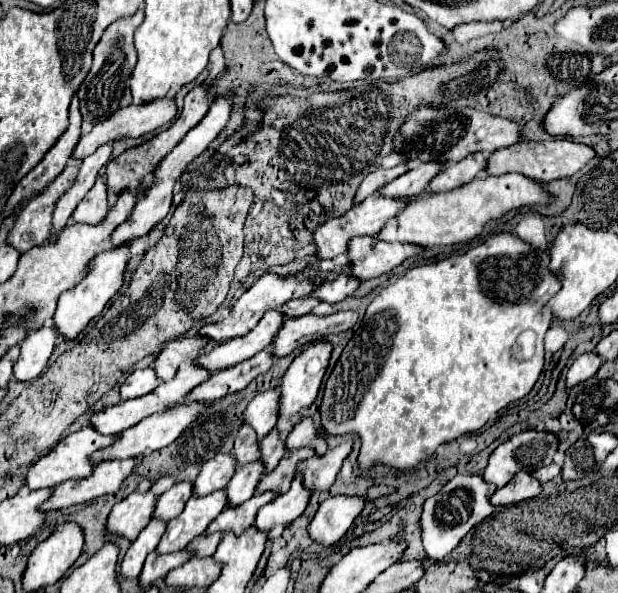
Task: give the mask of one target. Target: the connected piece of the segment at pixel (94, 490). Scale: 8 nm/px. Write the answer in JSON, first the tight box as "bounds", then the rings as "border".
{"bounds":[39,459,139,511],"border":[[[115,459],[115,461],[103,461],[97,467],[93,467],[91,475],[79,481],[67,481],[59,483],[53,489],[51,499],[47,503],[39,505],[41,511],[55,511],[79,503],[87,503],[95,497],[117,493],[121,483],[129,477],[133,467],[139,463],[139,459]]]}

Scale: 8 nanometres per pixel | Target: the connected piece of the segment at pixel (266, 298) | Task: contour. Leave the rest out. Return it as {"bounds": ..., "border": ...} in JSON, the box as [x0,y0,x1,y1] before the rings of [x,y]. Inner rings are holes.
{"bounds":[199,269,335,343],"border":[[[307,269],[305,275],[307,275],[307,277],[305,277],[303,281],[297,281],[295,275],[279,277],[279,275],[273,275],[273,273],[265,273],[261,279],[255,281],[255,285],[253,285],[249,291],[245,291],[245,293],[235,301],[231,313],[229,313],[223,321],[203,325],[203,327],[199,329],[199,335],[201,335],[201,337],[207,337],[209,341],[215,341],[215,343],[225,343],[225,341],[229,341],[229,339],[243,337],[243,335],[247,335],[247,333],[255,327],[255,323],[257,323],[257,321],[263,317],[263,313],[267,313],[269,309],[277,309],[277,307],[281,307],[281,305],[283,305],[285,301],[289,301],[289,299],[307,297],[321,281],[335,277],[335,275],[331,275],[331,273],[321,275],[317,269]]]}

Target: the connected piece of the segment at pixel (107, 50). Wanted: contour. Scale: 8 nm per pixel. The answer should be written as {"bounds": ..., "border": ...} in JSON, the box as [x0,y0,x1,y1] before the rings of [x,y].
{"bounds":[77,11,143,123],"border":[[[137,11],[131,17],[123,17],[117,19],[115,23],[111,23],[111,27],[107,27],[107,31],[103,33],[103,39],[97,43],[95,53],[93,53],[93,67],[87,73],[77,97],[79,97],[79,109],[83,115],[85,123],[99,123],[103,119],[107,119],[109,111],[117,111],[119,109],[119,101],[121,95],[125,91],[123,79],[125,79],[125,71],[127,71],[127,79],[131,77],[131,71],[135,67],[137,55],[135,55],[135,47],[133,47],[133,33],[137,29],[137,25],[143,23],[143,11]]]}

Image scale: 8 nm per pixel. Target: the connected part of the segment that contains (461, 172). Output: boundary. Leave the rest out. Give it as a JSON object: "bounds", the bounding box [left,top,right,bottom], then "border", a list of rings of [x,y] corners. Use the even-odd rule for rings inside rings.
{"bounds":[427,153,487,193],"border":[[[483,153],[467,155],[459,163],[449,163],[443,171],[439,171],[439,175],[435,175],[435,179],[431,179],[427,191],[445,193],[455,187],[461,187],[461,185],[473,181],[475,177],[479,177],[485,171],[485,167],[487,167],[487,155],[483,155]]]}

